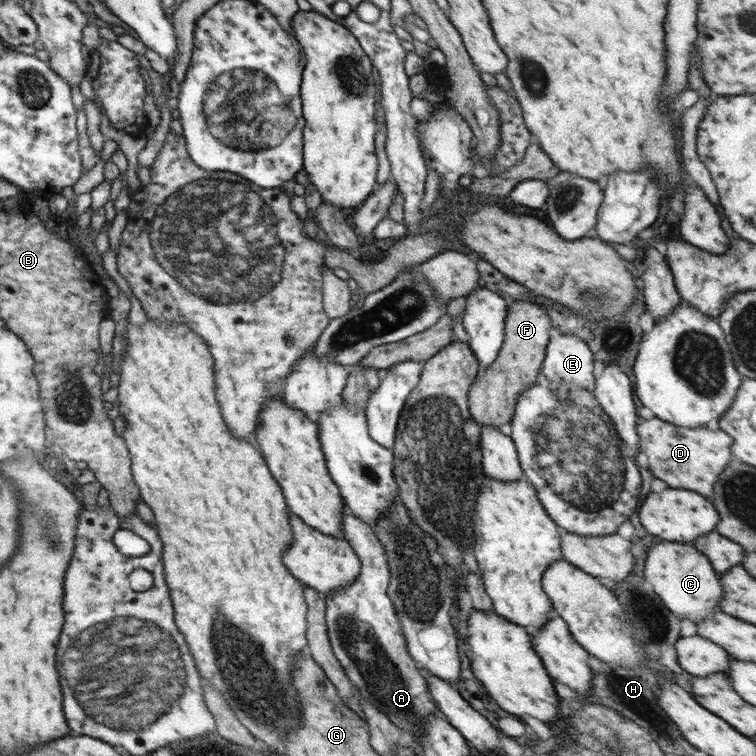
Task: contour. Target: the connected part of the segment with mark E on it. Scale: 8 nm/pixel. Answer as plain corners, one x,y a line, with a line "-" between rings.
552,327
546,358
542,364
543,376
550,380
550,388
568,385
571,389
592,392
594,386
594,354
582,339
574,334
562,334

